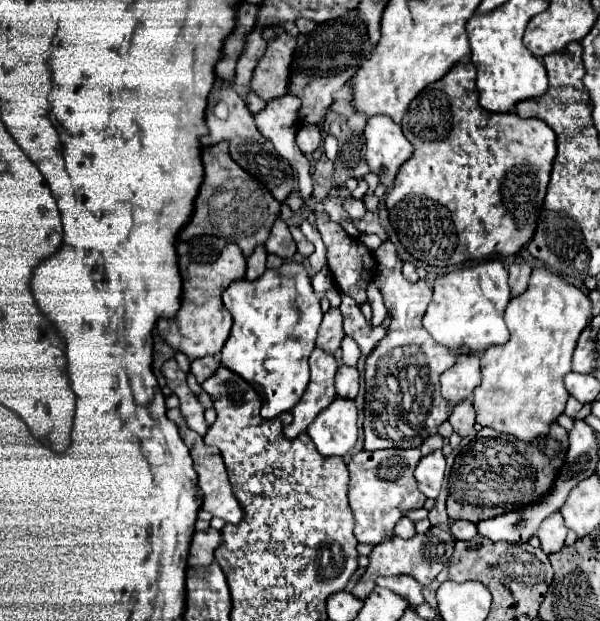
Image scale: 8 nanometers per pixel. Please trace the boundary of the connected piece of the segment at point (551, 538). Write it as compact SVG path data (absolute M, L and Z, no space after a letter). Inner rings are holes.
M560 511L552 513L540 527L538 527L538 539L542 541L542 551L544 553L556 553L564 547L566 539L566 525L560 515Z

